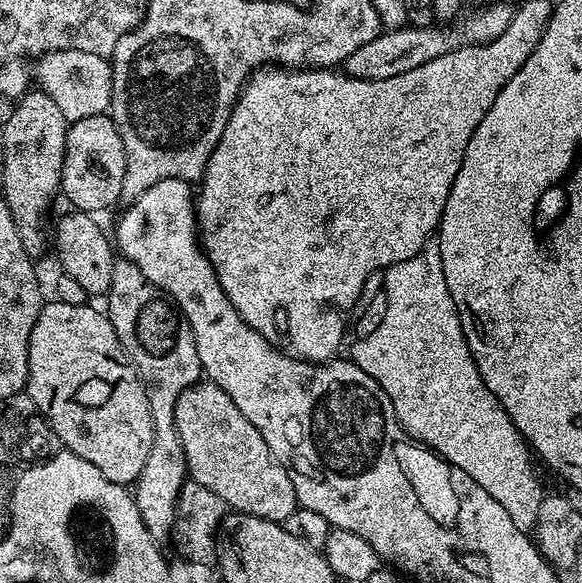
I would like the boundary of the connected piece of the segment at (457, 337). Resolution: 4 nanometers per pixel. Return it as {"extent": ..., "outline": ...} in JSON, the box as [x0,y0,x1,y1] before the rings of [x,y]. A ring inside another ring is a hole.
{"extent":[351,244,546,530],"outline":[[[439,244],[425,245],[418,255],[402,263],[394,263],[389,269],[383,270],[383,274],[386,315],[382,324],[374,330],[374,335],[353,340],[351,361],[362,367],[362,371],[366,371],[366,375],[370,375],[370,379],[374,379],[378,387],[386,391],[401,430],[405,434],[408,432],[407,436],[413,442],[437,453],[453,469],[466,471],[466,475],[470,475],[470,479],[474,479],[474,483],[478,483],[486,495],[494,495],[494,499],[506,507],[510,519],[514,519],[519,529],[531,530],[536,524],[538,507],[542,507],[546,489],[540,486],[536,478],[536,469],[532,466],[534,457],[529,446],[512,426],[512,420],[500,406],[499,399],[486,387],[474,363],[464,338],[462,323],[458,319],[458,311],[454,307],[454,299],[450,295],[450,287],[446,287]]]}

